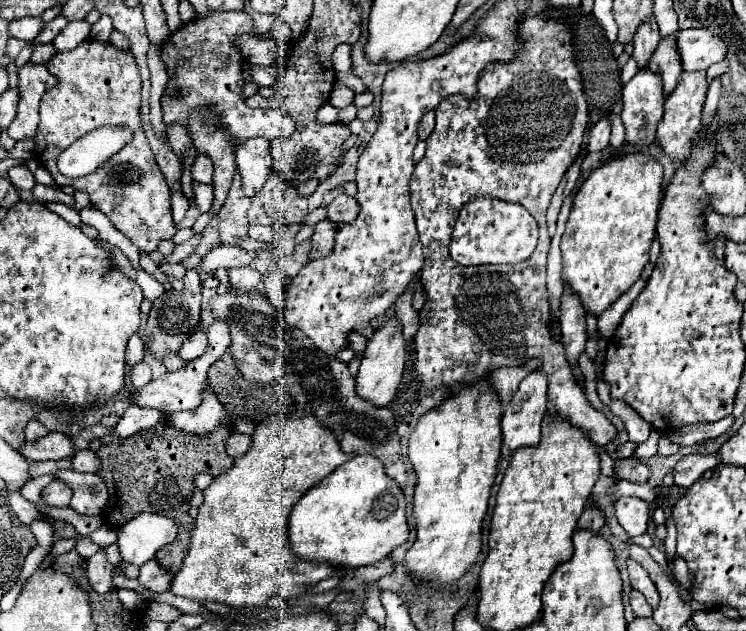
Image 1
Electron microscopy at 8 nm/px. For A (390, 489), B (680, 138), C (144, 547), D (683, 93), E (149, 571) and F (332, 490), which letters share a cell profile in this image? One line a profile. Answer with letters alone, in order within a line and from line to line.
A F
B D
C
E

